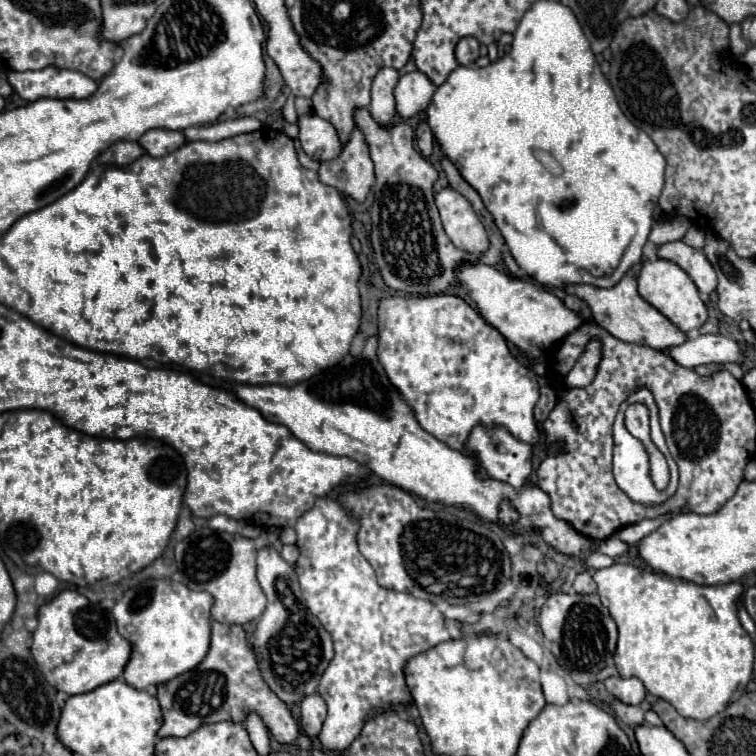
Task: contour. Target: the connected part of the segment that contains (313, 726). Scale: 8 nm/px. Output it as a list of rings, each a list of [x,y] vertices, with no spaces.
[[[318,692],[306,696],[302,700],[302,706],[300,706],[300,720],[302,720],[304,732],[310,738],[318,736],[324,718],[326,718],[326,702],[324,702],[324,698]]]

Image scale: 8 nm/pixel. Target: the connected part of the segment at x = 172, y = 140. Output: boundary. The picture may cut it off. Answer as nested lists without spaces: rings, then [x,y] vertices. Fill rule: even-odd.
[[[156,128],[156,130],[148,130],[138,142],[140,142],[140,146],[146,148],[146,152],[150,156],[164,156],[166,152],[174,152],[180,146],[184,146],[186,136],[182,130]]]

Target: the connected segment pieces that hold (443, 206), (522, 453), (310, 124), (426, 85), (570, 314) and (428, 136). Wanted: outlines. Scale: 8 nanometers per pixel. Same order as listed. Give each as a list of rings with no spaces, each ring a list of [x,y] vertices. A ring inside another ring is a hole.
[[[444,188],[436,192],[436,206],[440,210],[444,230],[454,246],[472,256],[484,254],[488,250],[488,232],[462,194],[452,188]]]
[[[482,424],[474,426],[464,448],[478,458],[488,476],[494,476],[496,480],[506,480],[514,488],[522,488],[522,480],[528,480],[532,474],[532,462],[530,462],[532,446],[514,438],[504,426],[492,426],[492,428],[486,428]]]
[[[314,112],[300,116],[298,128],[298,140],[302,144],[302,150],[312,160],[334,160],[334,156],[342,152],[342,144],[338,140],[338,134],[334,132],[334,126],[328,120],[316,116]]]
[[[420,70],[404,74],[394,90],[398,114],[402,118],[412,118],[418,112],[422,112],[432,100],[432,94],[436,92],[436,88],[438,86]]]
[[[464,264],[456,270],[456,276],[460,278],[462,286],[468,288],[470,298],[478,304],[484,320],[490,322],[514,346],[530,352],[538,360],[546,360],[546,346],[556,344],[584,322],[578,312],[566,308],[558,296],[546,292],[542,286],[514,280],[486,264]]]
[[[420,122],[416,128],[416,144],[420,148],[420,152],[424,156],[432,154],[432,146],[434,146],[434,134],[430,130],[430,126],[426,122]]]

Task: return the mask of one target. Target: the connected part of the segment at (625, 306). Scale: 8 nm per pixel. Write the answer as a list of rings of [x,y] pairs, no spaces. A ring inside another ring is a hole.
[[[624,276],[616,286],[612,288],[596,288],[596,286],[588,286],[588,284],[572,284],[564,288],[568,294],[574,294],[582,300],[588,302],[590,310],[592,310],[592,318],[606,328],[614,338],[624,340],[624,342],[634,342],[640,346],[650,346],[654,350],[666,352],[674,346],[680,346],[688,340],[688,334],[682,332],[680,328],[676,328],[664,314],[660,314],[654,306],[650,306],[636,288],[636,280],[632,276]]]

